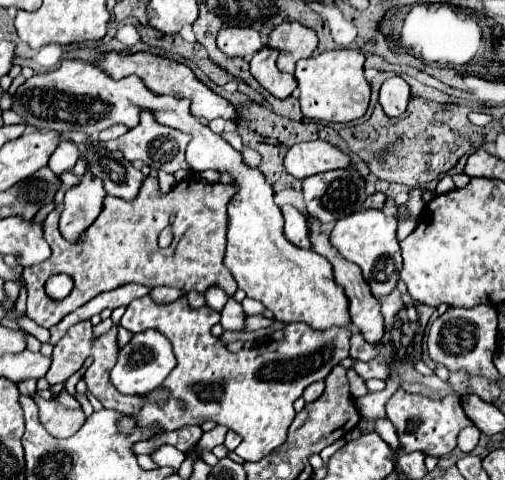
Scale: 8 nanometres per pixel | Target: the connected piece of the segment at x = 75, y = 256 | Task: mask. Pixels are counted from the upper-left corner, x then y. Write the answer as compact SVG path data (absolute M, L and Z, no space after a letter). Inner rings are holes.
M148 176L140 194L132 202L106 196L102 214L78 242L62 238L62 232L58 230L60 210L54 208L42 224L52 256L38 266L26 268L28 318L42 328L52 328L66 314L74 312L100 292L114 290L128 282L150 288L172 286L180 288L184 296L190 292L204 294L210 286L218 286L228 296L234 296L236 282L230 270L222 264L226 248L226 204L234 192L236 188L232 184L202 184L196 178L188 178L178 182L172 192L162 194L158 178ZM168 226L172 228L172 244L160 248L158 234ZM60 272L74 278L74 290L64 300L52 300L44 292L44 284L52 274Z

